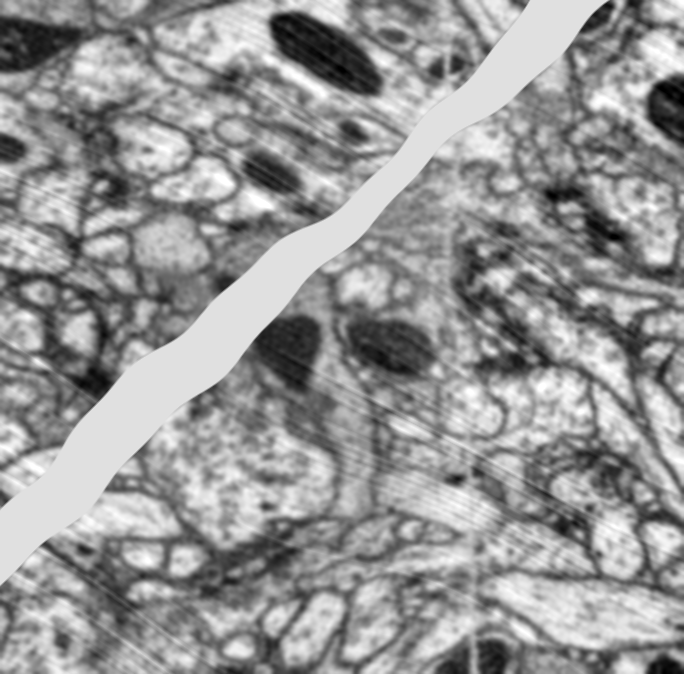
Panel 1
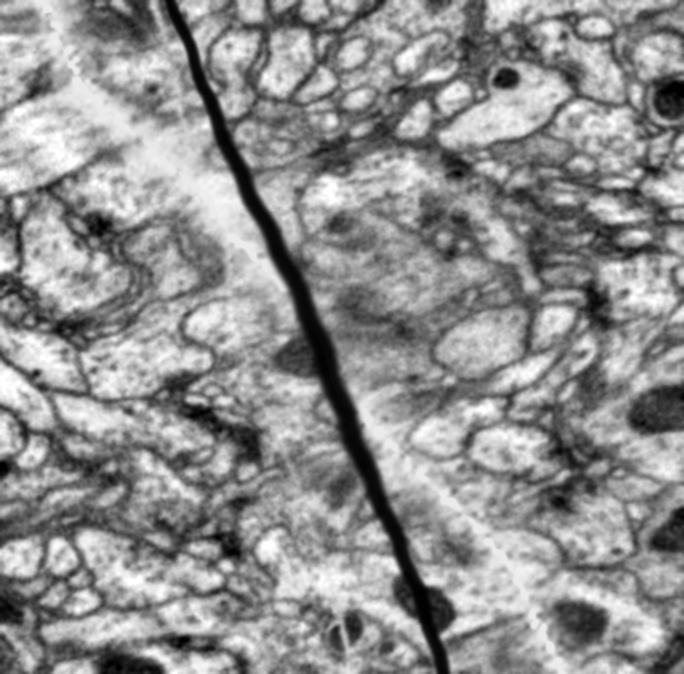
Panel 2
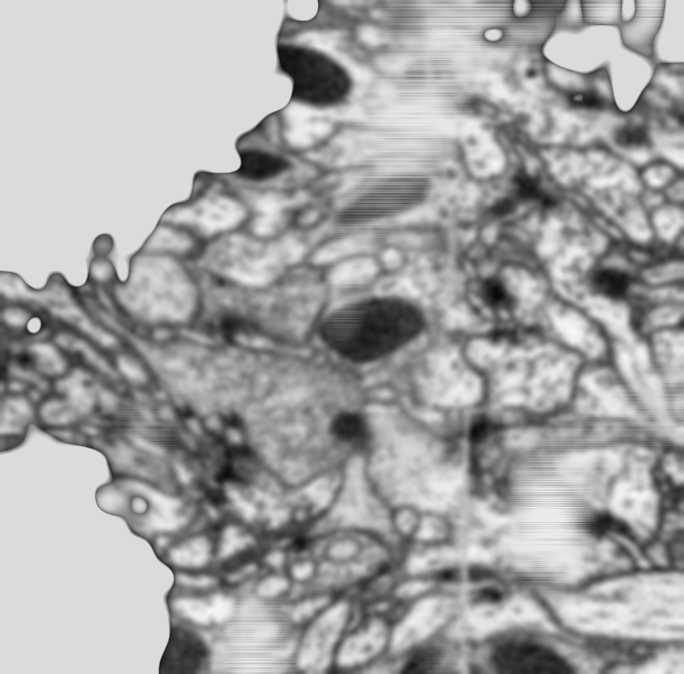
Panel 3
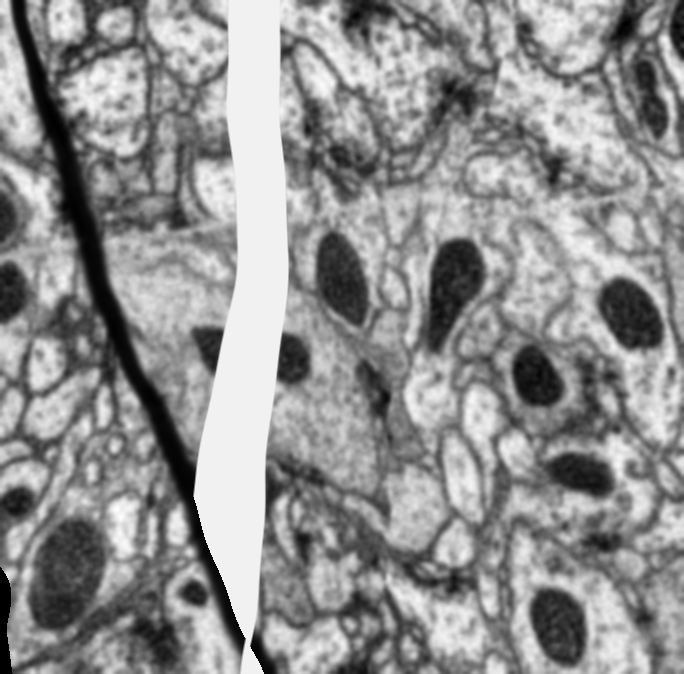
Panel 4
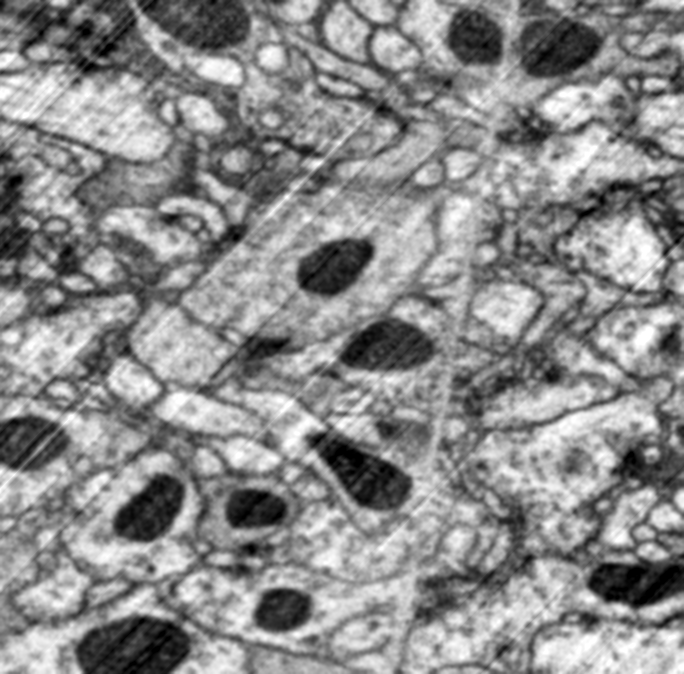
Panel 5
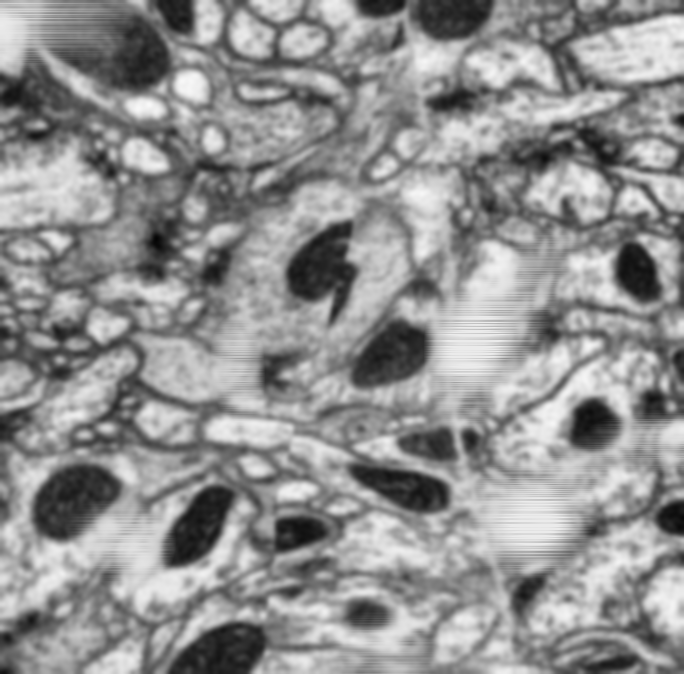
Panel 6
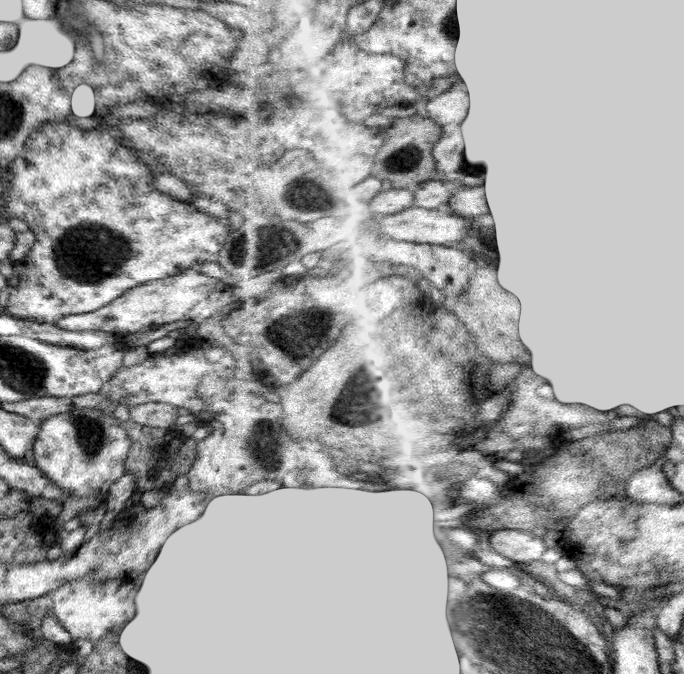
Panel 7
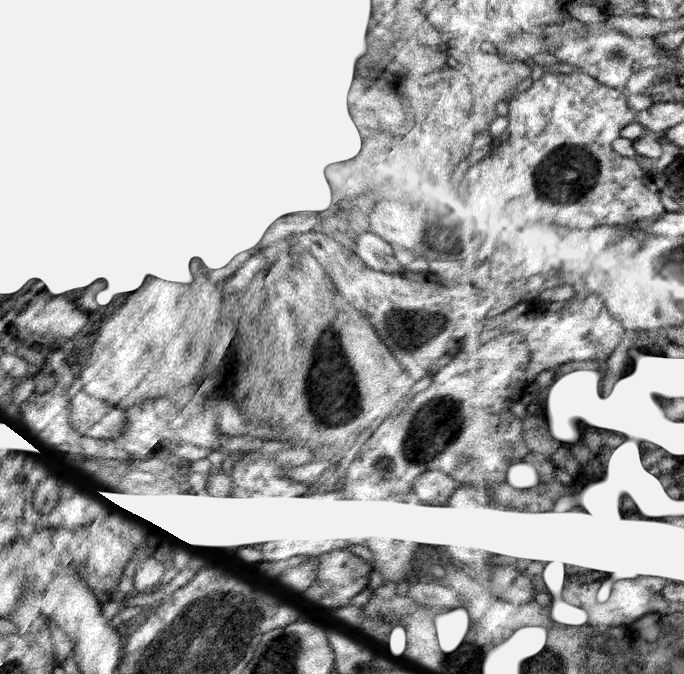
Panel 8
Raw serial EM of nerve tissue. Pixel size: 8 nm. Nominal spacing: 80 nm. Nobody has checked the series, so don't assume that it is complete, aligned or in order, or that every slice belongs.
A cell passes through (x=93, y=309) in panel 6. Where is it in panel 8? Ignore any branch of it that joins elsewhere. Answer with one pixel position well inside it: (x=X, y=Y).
(x=92, y=420)

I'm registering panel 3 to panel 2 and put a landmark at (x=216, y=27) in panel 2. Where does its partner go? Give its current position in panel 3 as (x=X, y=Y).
(x=377, y=666)

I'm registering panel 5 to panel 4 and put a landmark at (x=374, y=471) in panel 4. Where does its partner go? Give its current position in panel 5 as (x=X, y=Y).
(x=194, y=313)

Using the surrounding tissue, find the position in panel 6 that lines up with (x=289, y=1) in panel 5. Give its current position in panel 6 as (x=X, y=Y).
(x=191, y=24)

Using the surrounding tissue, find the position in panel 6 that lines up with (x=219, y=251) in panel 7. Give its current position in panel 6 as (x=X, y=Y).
(x=486, y=441)

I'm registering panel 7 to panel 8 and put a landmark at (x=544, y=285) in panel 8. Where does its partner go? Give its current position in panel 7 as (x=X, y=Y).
(x=169, y=335)

